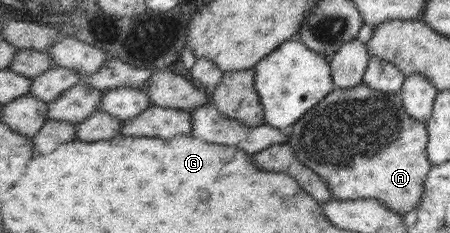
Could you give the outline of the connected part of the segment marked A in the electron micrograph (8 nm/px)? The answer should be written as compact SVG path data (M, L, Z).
M363 82L352 88L332 89L328 96L294 123L287 140L296 158L324 179L334 198L378 199L385 207L401 215L412 212L422 198L427 174L433 166L428 160L427 142L427 126L412 119L398 93L375 91Z

